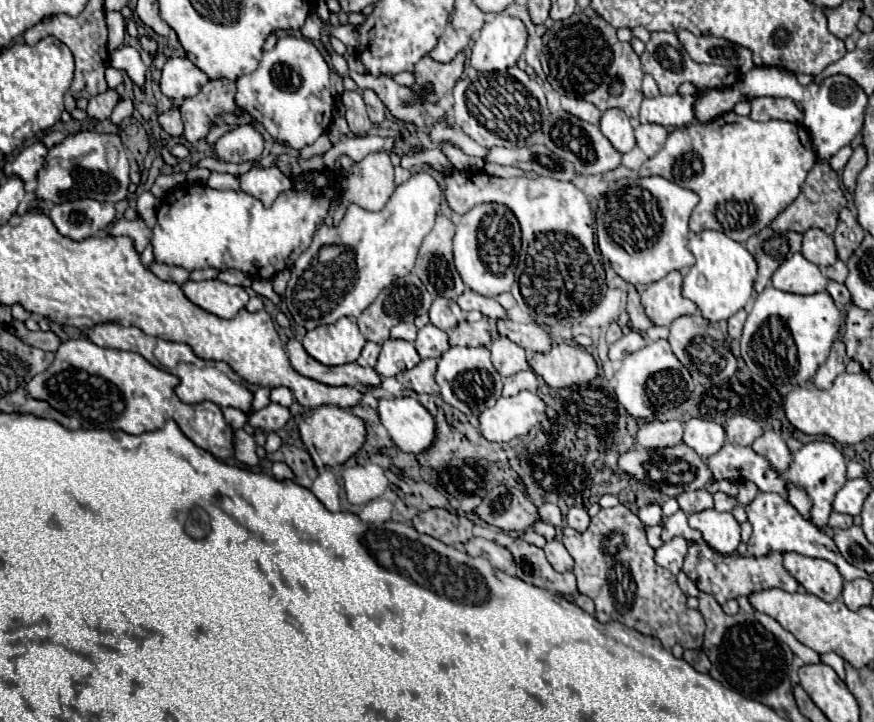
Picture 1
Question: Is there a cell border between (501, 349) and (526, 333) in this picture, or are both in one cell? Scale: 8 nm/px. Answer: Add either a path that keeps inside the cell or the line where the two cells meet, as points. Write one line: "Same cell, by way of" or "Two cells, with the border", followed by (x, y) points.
Two cells, with the border (498, 335), (507, 336), (510, 340), (512, 340), (512, 342), (515, 342), (516, 344), (518, 344), (518, 346), (524, 348), (525, 353), (528, 354)

